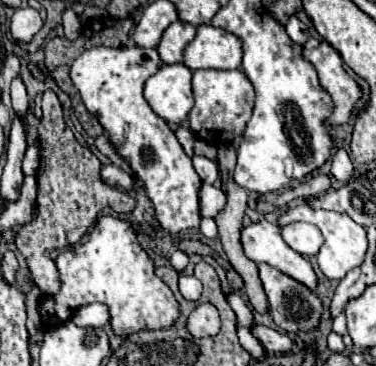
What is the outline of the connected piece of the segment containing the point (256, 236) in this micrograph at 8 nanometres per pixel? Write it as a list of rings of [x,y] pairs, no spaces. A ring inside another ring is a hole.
[[[261,219],[259,223],[251,223],[241,229],[241,245],[245,255],[255,263],[269,263],[271,267],[291,275],[299,283],[315,289],[317,277],[299,253],[295,253],[281,237],[279,227]]]

